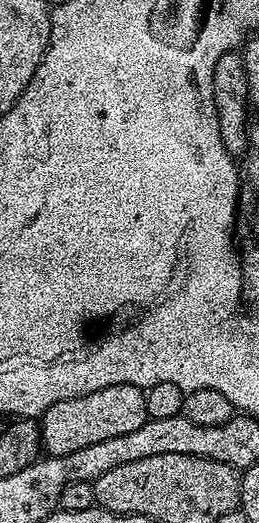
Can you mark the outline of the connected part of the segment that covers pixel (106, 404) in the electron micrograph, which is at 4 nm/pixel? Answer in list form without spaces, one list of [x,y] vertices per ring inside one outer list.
[[[127,384],[104,386],[104,390],[96,390],[92,394],[68,398],[68,402],[56,402],[56,406],[48,406],[48,410],[40,417],[42,447],[46,456],[72,454],[72,450],[84,450],[84,446],[92,446],[96,442],[140,430],[147,419],[146,394],[143,389]]]

